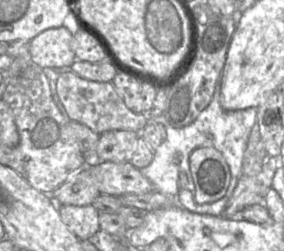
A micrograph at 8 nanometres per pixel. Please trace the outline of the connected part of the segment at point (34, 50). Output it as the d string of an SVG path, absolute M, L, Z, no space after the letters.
M61 26L39 33L29 42L29 62L46 67L70 67L76 60L72 50L73 28Z

